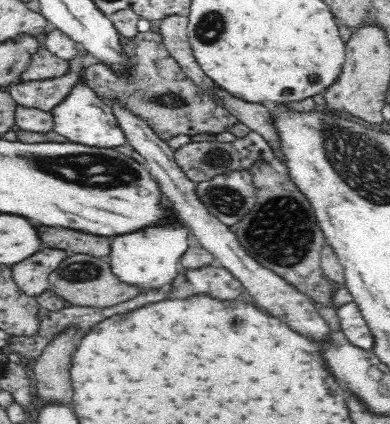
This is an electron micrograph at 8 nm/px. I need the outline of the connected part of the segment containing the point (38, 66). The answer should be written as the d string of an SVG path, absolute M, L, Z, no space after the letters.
M42 46L34 56L28 66L28 70L22 74L22 82L46 82L46 80L56 80L62 76L68 76L72 70L72 64L56 58L46 46Z

